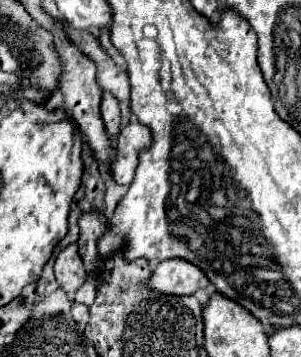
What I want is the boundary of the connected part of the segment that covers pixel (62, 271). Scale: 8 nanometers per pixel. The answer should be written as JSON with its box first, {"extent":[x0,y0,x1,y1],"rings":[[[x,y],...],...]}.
{"extent":[54,243,86,301],"rings":[[[76,243],[64,247],[54,263],[54,273],[56,273],[56,281],[58,285],[68,293],[68,297],[74,301],[74,295],[78,291],[78,287],[86,281],[86,271],[82,265],[82,259],[78,255],[78,247]]]}

